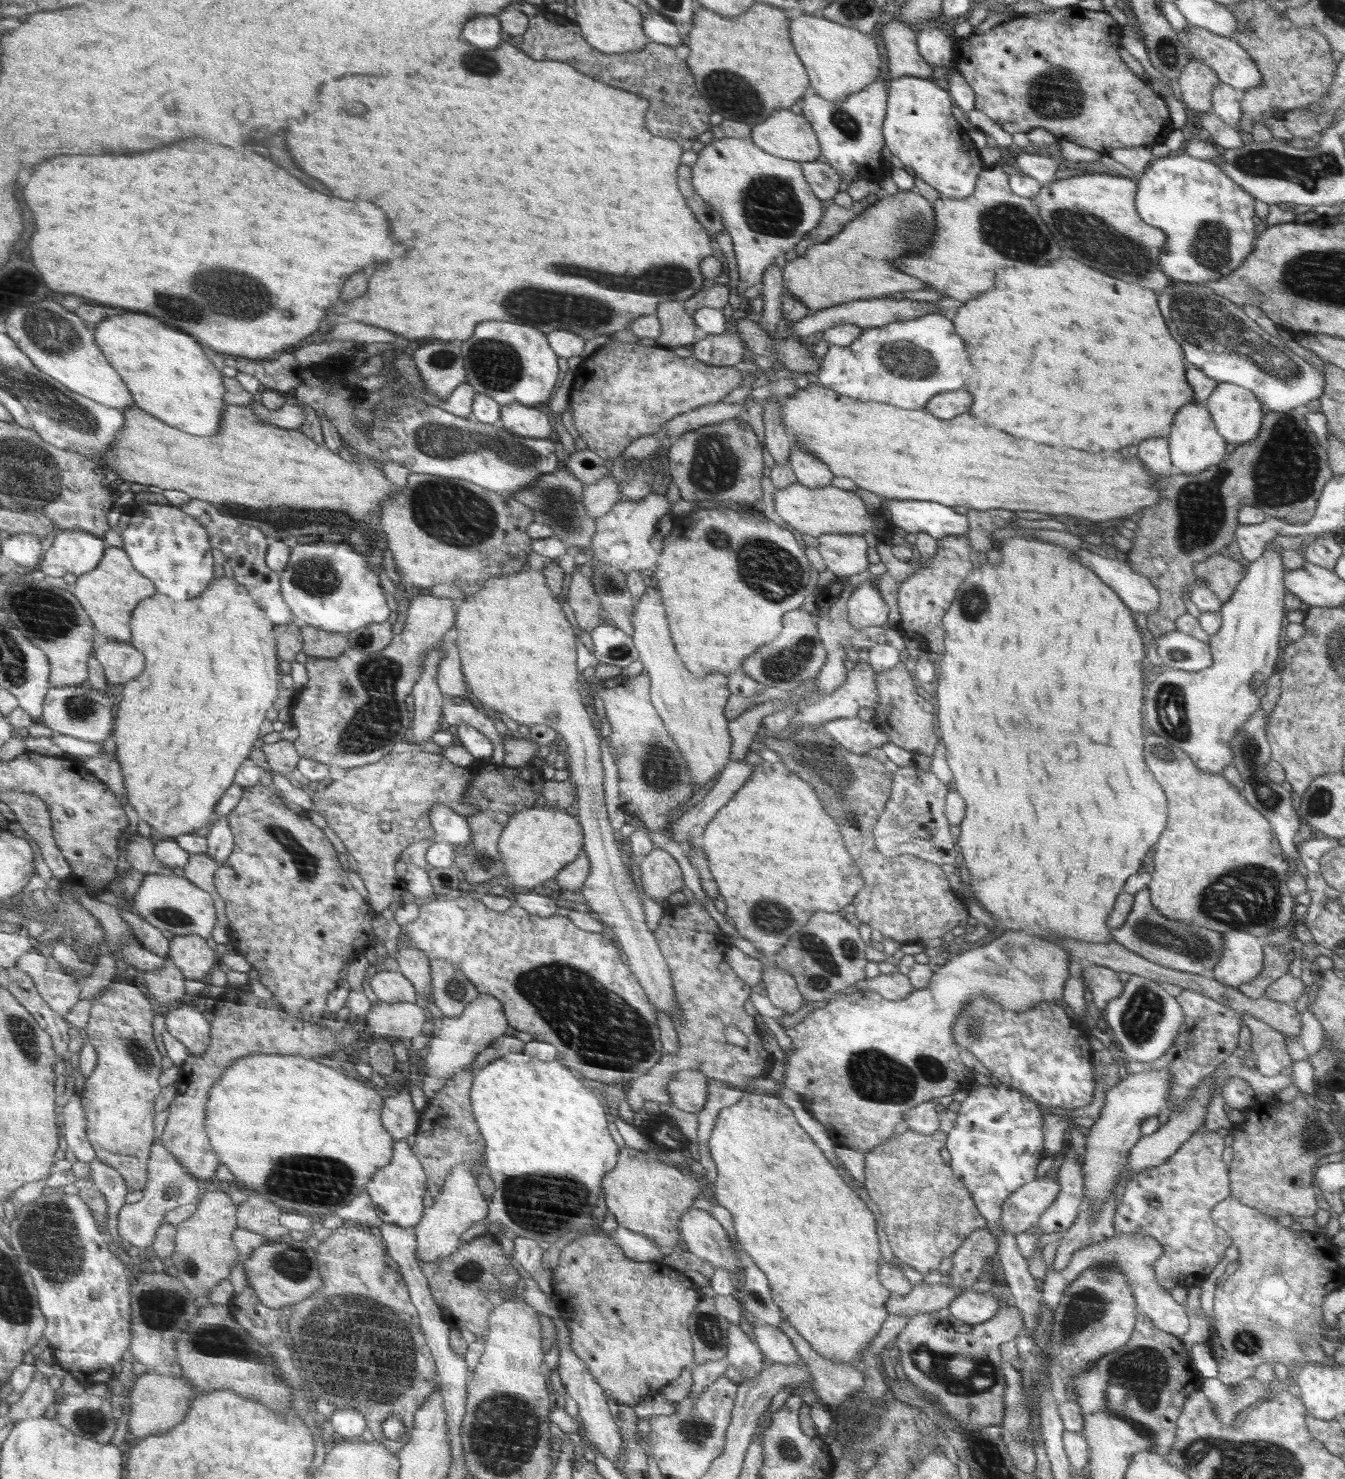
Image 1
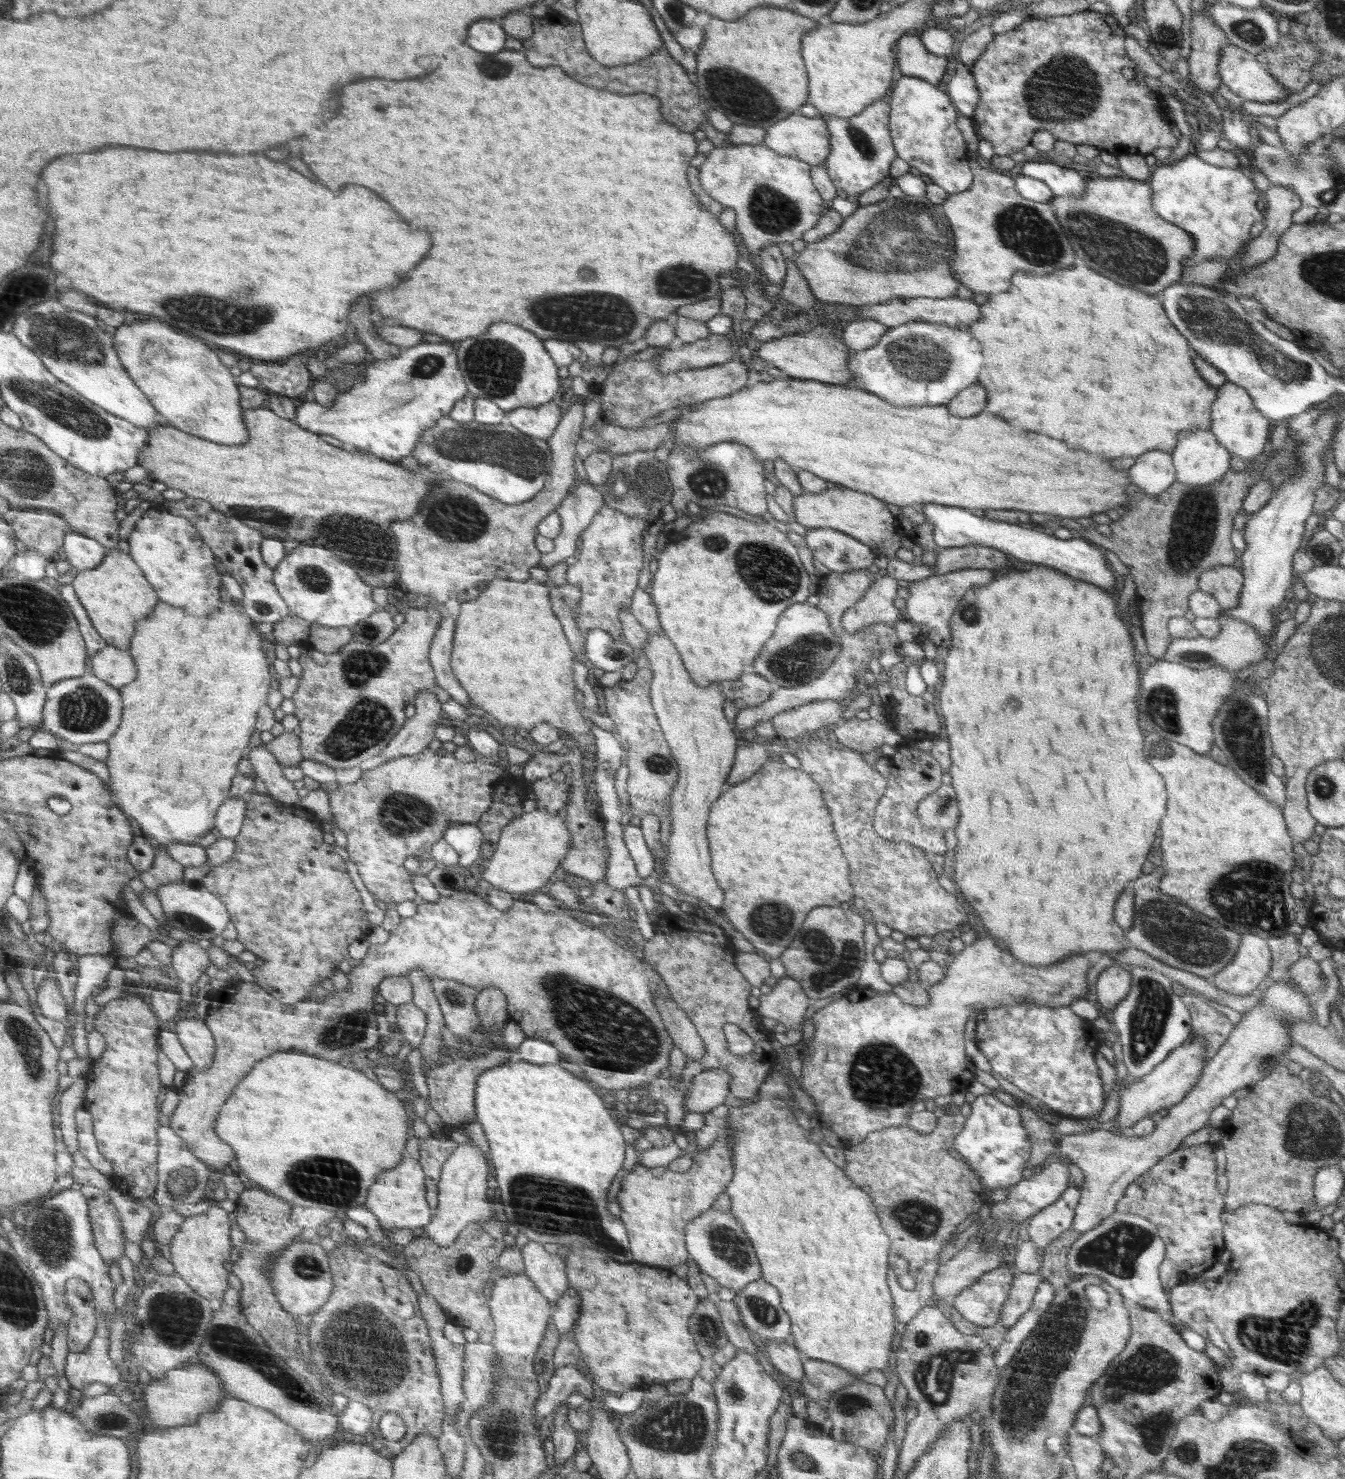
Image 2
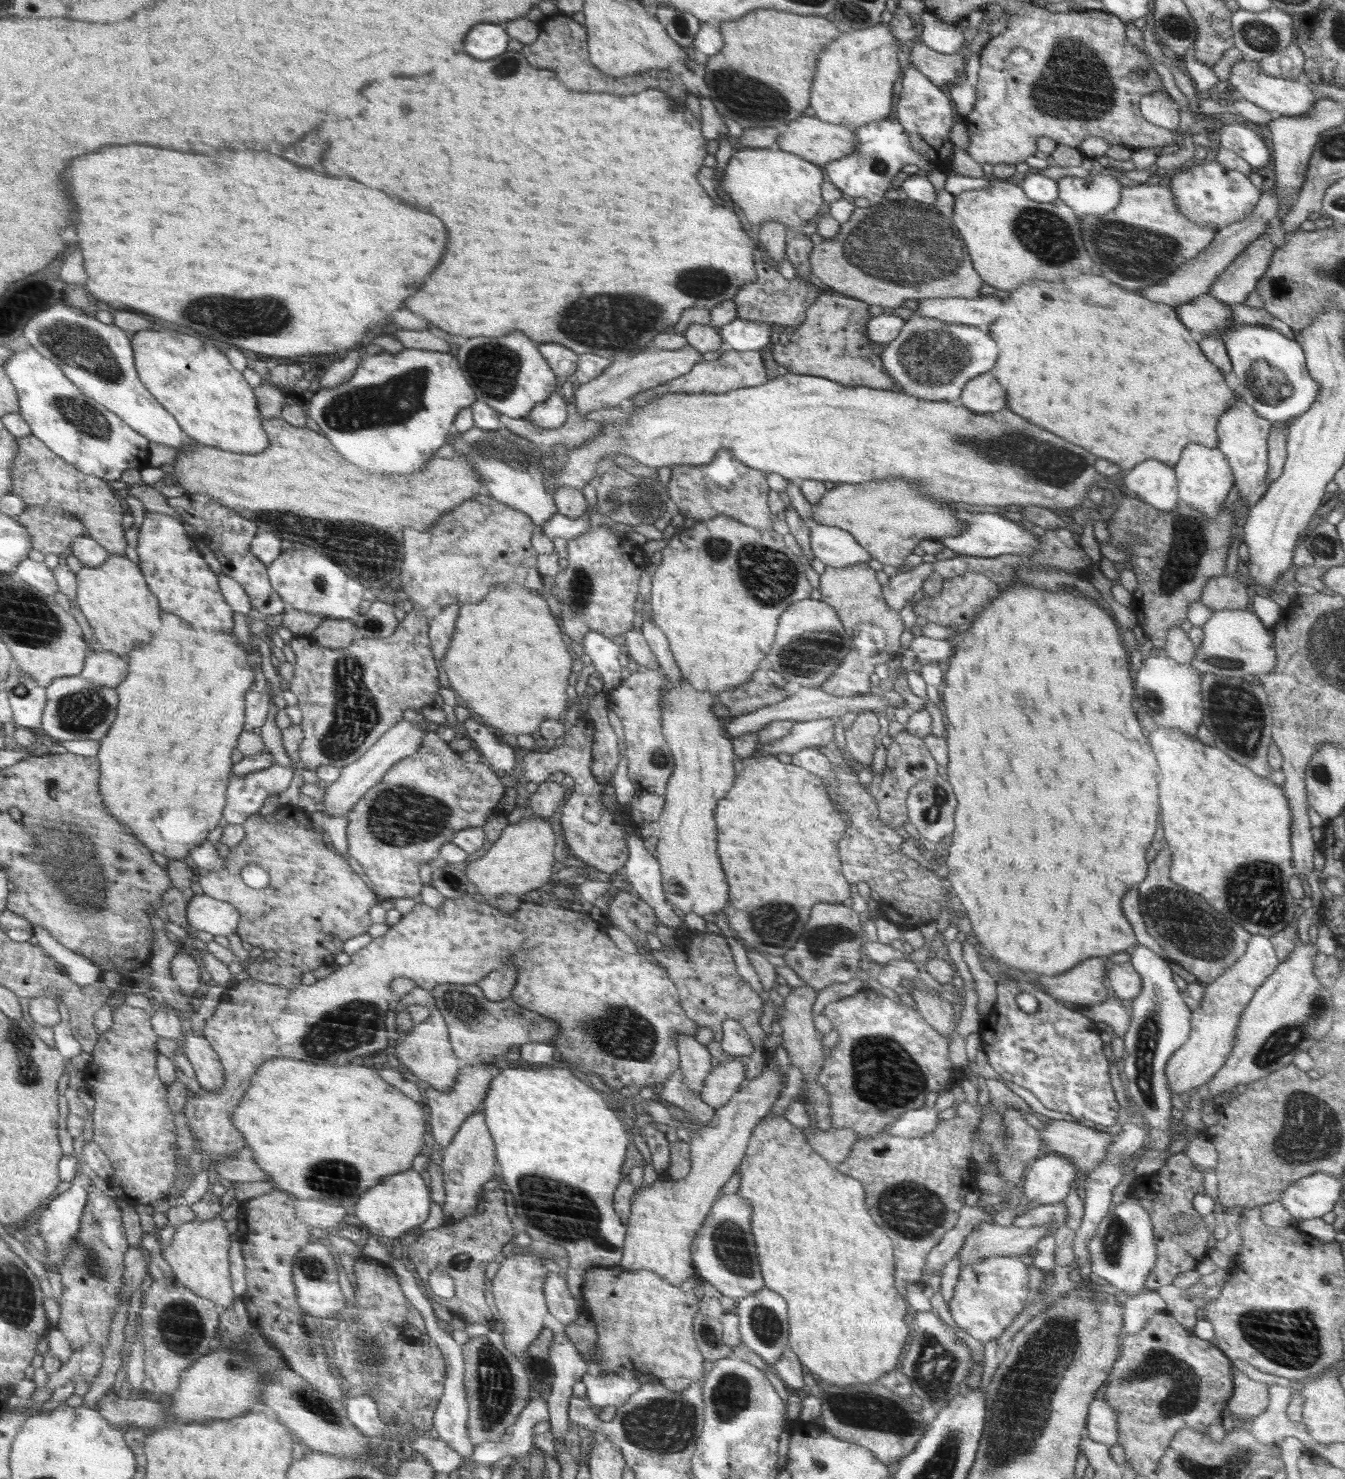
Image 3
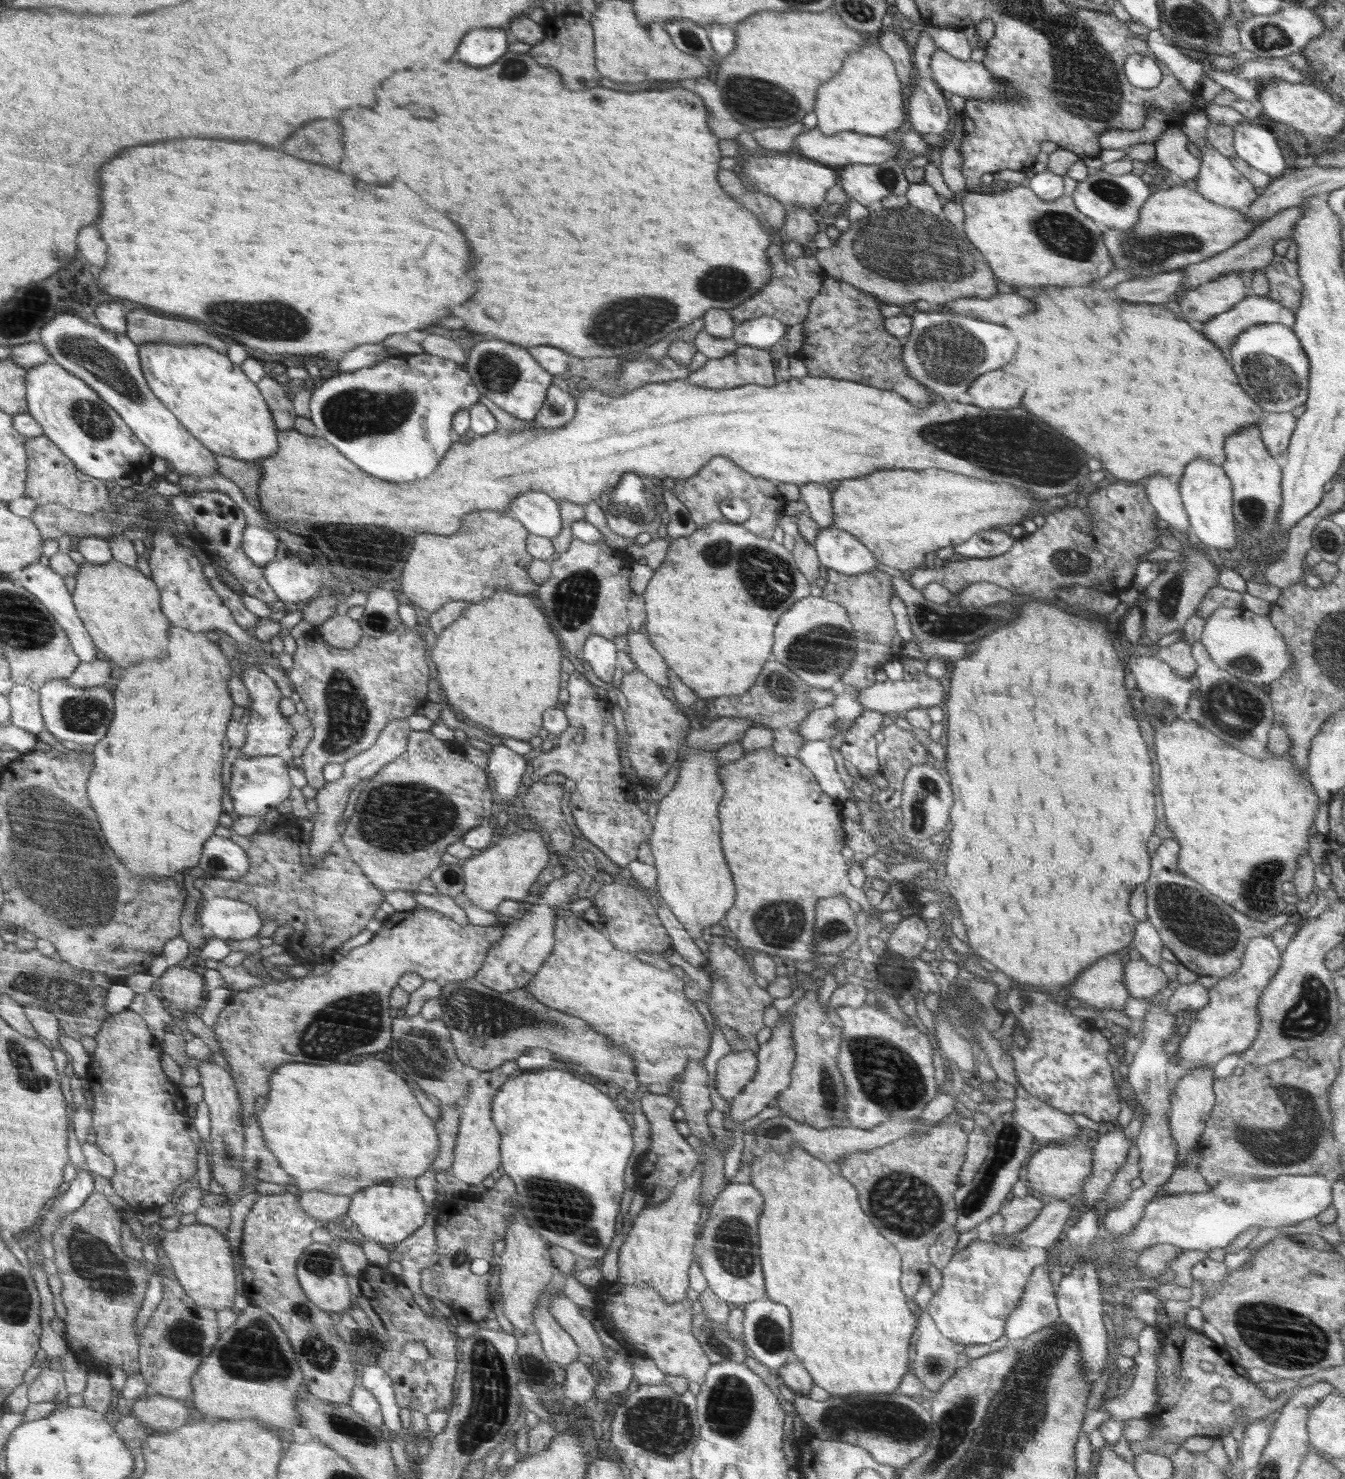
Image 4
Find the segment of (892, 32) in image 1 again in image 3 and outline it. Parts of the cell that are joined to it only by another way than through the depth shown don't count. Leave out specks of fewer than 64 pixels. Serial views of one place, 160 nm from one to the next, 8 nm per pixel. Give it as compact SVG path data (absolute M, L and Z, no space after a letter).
M915 42L910 50L909 61L937 86L942 86L960 76L964 80L967 58L962 52L941 53L924 43Z

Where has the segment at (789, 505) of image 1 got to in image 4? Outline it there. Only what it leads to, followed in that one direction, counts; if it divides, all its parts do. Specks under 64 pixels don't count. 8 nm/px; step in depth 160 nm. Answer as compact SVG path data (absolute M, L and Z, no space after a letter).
M890 469L874 472L860 478L840 481L832 493L833 526L853 534L872 554L878 563L904 572L919 567L926 553L944 548L955 547L983 530L999 528L1003 525L1022 525L1026 518L1041 514L1038 500L1030 498L1024 490L1010 484L994 484L978 478L968 478L962 474L934 470Z

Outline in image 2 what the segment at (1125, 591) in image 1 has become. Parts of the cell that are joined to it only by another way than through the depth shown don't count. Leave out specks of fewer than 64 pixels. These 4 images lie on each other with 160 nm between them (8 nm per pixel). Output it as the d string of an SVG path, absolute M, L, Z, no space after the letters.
M924 503L920 510L922 520L934 526L932 532L938 548L953 549L954 547L968 545L994 547L1025 565L1048 565L1069 574L1071 577L1101 588L1120 587L1121 580L1113 569L1108 568L1108 560L1103 559L1100 548L1090 543L1086 538L1062 540L1054 535L1023 528L1019 524L986 519L973 510L957 506Z

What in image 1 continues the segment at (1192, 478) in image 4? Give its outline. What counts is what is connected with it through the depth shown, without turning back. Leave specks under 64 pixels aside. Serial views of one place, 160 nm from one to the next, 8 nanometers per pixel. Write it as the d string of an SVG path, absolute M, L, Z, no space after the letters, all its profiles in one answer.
M1190 403L1184 405L1174 418L1170 434L1167 436L1171 461L1176 472L1198 474L1221 463L1226 452L1225 438L1218 434L1209 411L1204 404Z

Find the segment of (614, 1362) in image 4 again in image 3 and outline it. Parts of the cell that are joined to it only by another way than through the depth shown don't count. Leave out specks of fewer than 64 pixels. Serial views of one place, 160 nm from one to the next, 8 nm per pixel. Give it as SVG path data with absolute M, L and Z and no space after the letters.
M625 1368L610 1375L591 1375L587 1372L581 1379L586 1387L586 1398L596 1406L624 1406L642 1386L635 1373Z

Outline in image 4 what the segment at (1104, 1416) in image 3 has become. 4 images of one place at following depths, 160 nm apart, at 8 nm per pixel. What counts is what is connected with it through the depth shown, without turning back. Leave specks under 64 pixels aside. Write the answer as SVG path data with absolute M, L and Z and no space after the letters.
M1146 1326L1139 1330L1136 1334L1136 1340L1139 1344L1138 1354L1133 1356L1133 1360L1137 1365L1137 1375L1134 1380L1134 1384L1130 1386L1127 1391L1122 1391L1119 1395L1113 1398L1103 1398L1100 1404L1102 1410L1110 1412L1110 1418L1104 1421L1100 1426L1099 1430L1106 1440L1106 1447L1113 1448L1114 1444L1118 1442L1118 1438L1121 1436L1121 1427L1123 1422L1127 1422L1130 1419L1143 1418L1146 1414L1154 1408L1157 1395L1156 1395L1156 1376L1157 1372L1157 1352L1161 1347L1161 1338L1159 1335L1158 1328L1156 1326Z

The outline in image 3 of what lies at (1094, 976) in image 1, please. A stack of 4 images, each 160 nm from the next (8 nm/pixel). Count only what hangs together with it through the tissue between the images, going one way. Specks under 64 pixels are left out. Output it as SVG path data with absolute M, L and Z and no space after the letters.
M1130 961L1109 970L1106 982L1112 996L1127 1003L1131 1002L1142 988L1142 977Z

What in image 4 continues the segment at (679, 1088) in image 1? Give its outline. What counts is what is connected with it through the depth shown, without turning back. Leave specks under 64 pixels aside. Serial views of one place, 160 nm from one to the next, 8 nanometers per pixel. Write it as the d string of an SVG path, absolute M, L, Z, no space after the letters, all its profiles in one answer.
M754 1050L725 1055L717 1062L714 1086L716 1092L728 1102L738 1097L756 1076L758 1066L758 1054Z

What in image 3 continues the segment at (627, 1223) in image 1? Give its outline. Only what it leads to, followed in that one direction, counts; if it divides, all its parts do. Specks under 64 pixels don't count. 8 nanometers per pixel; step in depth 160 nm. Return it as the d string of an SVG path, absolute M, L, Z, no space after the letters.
M772 1061L753 1081L742 1084L724 1106L715 1109L714 1116L704 1126L691 1129L690 1150L692 1168L681 1180L673 1181L659 1176L657 1180L641 1187L631 1196L631 1214L628 1219L625 1251L620 1266L630 1272L648 1270L666 1282L681 1287L686 1278L694 1274L690 1250L698 1229L709 1216L710 1206L716 1204L716 1192L732 1178L734 1170L744 1160L744 1150L754 1126L769 1114L772 1105L784 1088L780 1067Z

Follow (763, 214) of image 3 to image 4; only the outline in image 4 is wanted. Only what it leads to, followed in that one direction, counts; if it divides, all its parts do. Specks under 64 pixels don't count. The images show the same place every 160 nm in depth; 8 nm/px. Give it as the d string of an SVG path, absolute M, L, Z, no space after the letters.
M795 152L770 157L749 157L743 163L742 172L756 190L779 200L785 206L786 213L791 212L794 206L810 209L818 207L828 190L840 181L837 168L802 158Z

